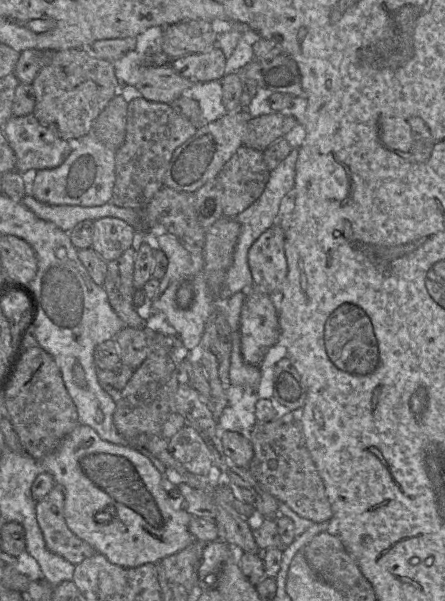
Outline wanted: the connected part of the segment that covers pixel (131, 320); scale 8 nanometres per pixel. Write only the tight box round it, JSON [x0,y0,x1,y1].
[103,248,146,327]

